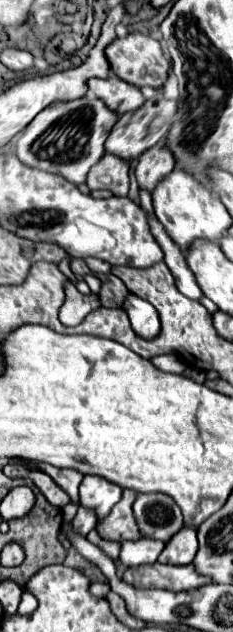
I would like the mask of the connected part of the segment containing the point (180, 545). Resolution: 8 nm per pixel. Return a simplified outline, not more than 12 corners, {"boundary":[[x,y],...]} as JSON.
{"boundary":[[181,528],[159,556],[161,564],[187,566],[197,552],[195,528]]}

